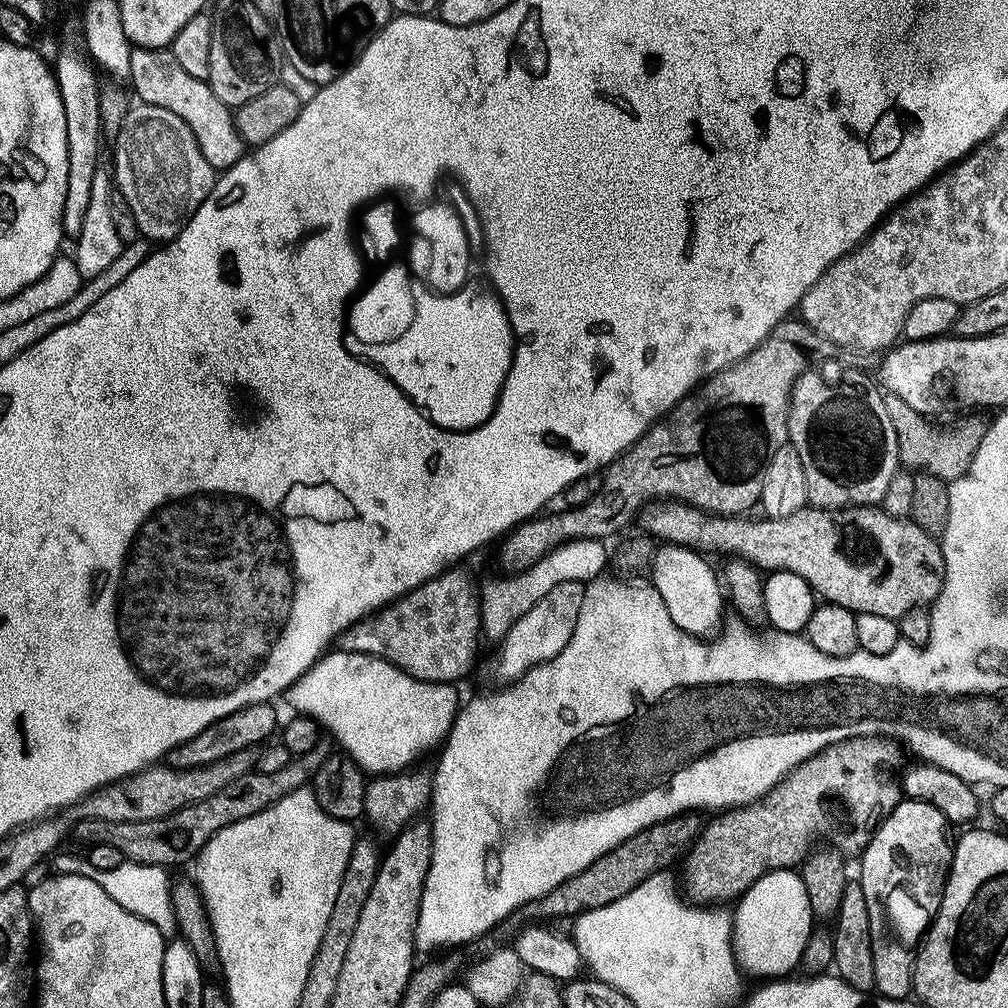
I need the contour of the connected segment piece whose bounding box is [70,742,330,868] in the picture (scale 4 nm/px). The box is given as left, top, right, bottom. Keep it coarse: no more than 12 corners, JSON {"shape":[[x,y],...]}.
{"shape":[[322,742],[161,820],[96,818],[70,836],[129,861],[189,863],[221,828],[307,789]]}

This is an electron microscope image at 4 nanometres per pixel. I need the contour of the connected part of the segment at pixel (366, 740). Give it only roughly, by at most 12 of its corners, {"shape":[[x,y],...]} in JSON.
{"shape":[[332,651],[287,689],[365,773],[443,745],[451,683]]}

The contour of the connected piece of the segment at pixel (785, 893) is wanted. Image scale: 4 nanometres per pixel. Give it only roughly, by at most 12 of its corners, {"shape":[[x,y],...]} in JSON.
{"shape":[[799,871],[759,876],[732,926],[747,975],[787,977],[814,932]]}

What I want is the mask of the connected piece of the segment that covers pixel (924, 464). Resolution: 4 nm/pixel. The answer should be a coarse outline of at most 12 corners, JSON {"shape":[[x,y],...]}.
{"shape":[[887,397],[901,457],[951,482],[968,473],[985,425],[951,432]]}

